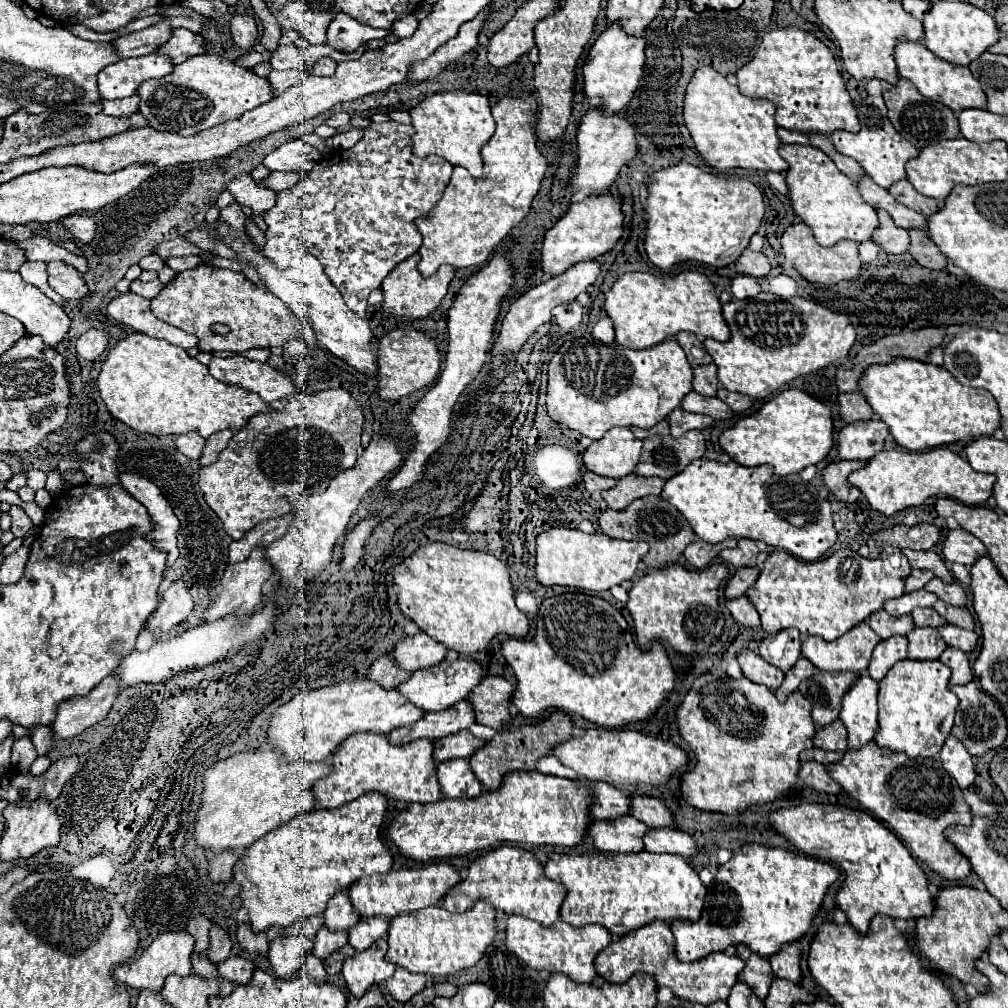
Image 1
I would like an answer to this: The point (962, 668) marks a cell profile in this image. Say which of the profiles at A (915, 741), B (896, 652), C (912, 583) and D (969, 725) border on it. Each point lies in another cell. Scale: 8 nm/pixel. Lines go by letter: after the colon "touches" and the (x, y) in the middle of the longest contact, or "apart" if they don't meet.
A: touches (948, 668)
B: apart
C: apart
D: touches (962, 684)

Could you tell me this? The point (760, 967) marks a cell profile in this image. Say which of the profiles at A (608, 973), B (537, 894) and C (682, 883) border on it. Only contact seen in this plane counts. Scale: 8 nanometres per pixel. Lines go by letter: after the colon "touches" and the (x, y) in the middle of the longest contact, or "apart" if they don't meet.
A: touches (740, 971)
B: apart
C: apart

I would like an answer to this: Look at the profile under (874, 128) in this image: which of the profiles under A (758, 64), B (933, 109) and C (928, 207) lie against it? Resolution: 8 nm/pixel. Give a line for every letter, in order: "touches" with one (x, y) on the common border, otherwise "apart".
A: touches (857, 119)
B: touches (894, 126)
C: touches (894, 182)

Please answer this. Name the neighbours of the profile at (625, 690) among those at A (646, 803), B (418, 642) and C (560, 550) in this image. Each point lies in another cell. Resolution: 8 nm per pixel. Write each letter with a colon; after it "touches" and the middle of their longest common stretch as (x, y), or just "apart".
A: apart
B: apart
C: touches (587, 591)

